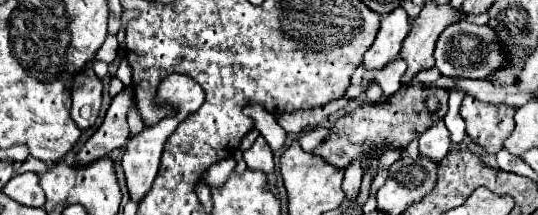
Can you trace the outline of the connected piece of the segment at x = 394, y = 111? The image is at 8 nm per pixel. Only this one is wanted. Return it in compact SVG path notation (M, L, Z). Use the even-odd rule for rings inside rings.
M415 81L411 83L409 89L399 89L385 103L363 105L347 113L343 119L331 125L331 129L339 129L339 133L335 133L335 137L329 137L327 143L319 145L319 149L315 149L315 155L323 155L323 159L327 159L331 165L345 169L361 153L377 155L383 147L385 149L407 147L409 141L415 137L415 133L423 133L427 127L431 127L431 121L435 121L431 117L431 111L427 111L427 103L425 103L427 97L435 95L439 99L439 109L437 109L439 119L443 119L443 115L447 113L447 89L437 87L437 85L429 89L423 89L423 87L425 87L423 83ZM371 147L377 147L377 149L371 149Z

